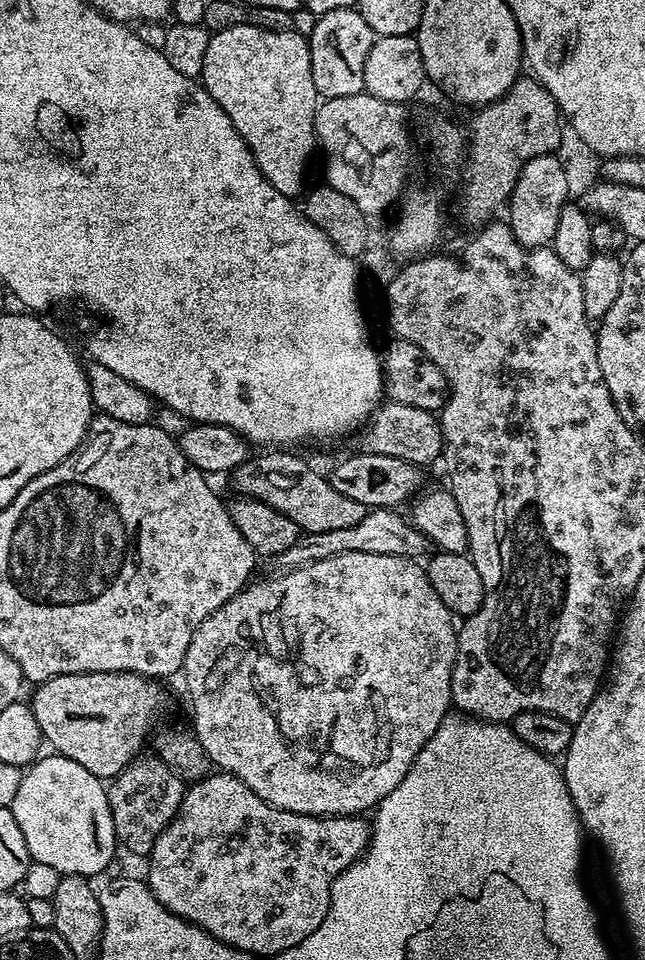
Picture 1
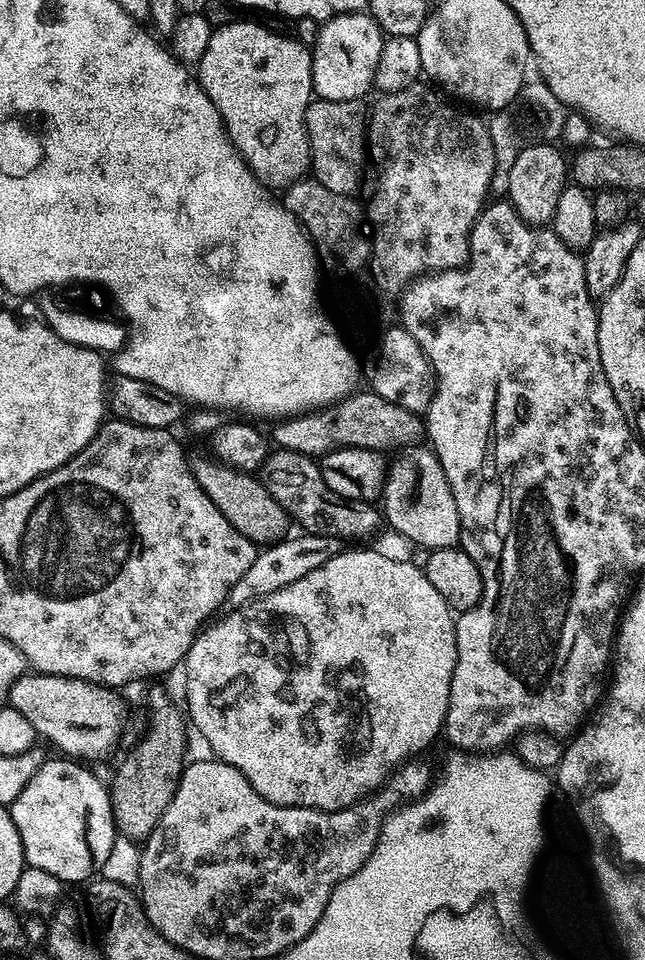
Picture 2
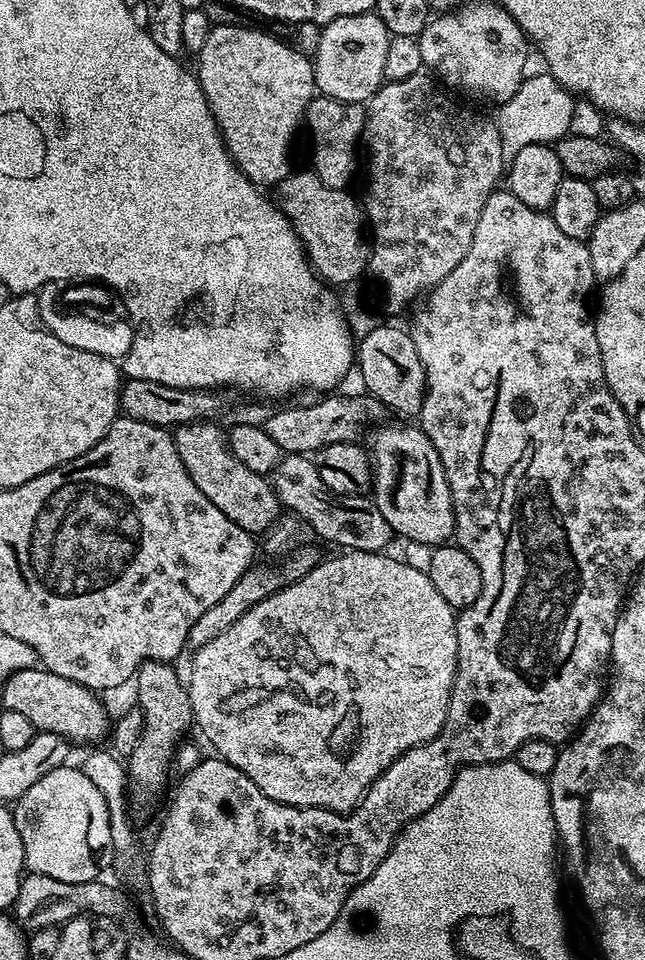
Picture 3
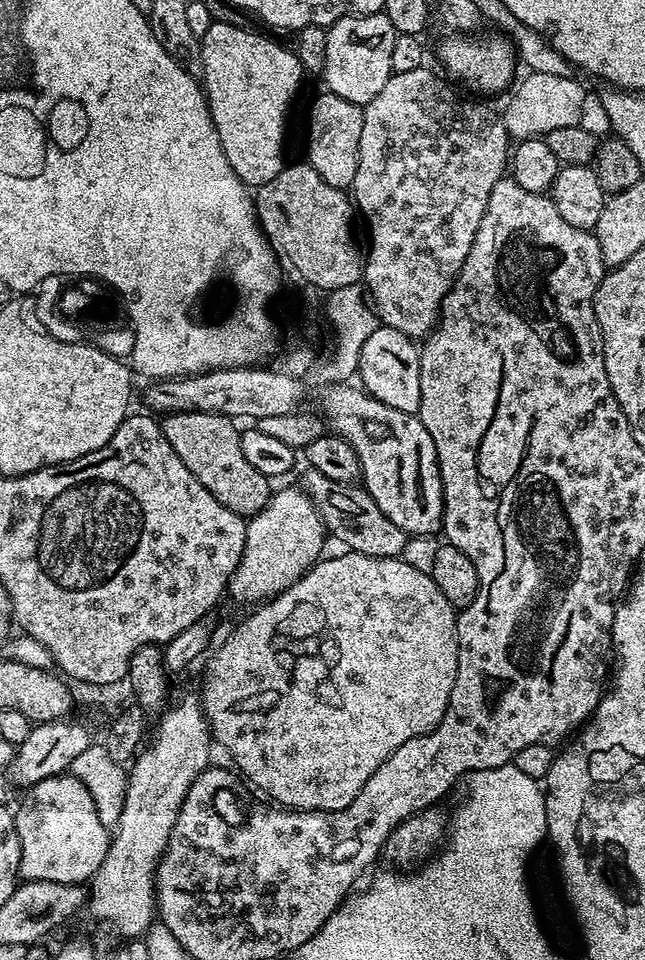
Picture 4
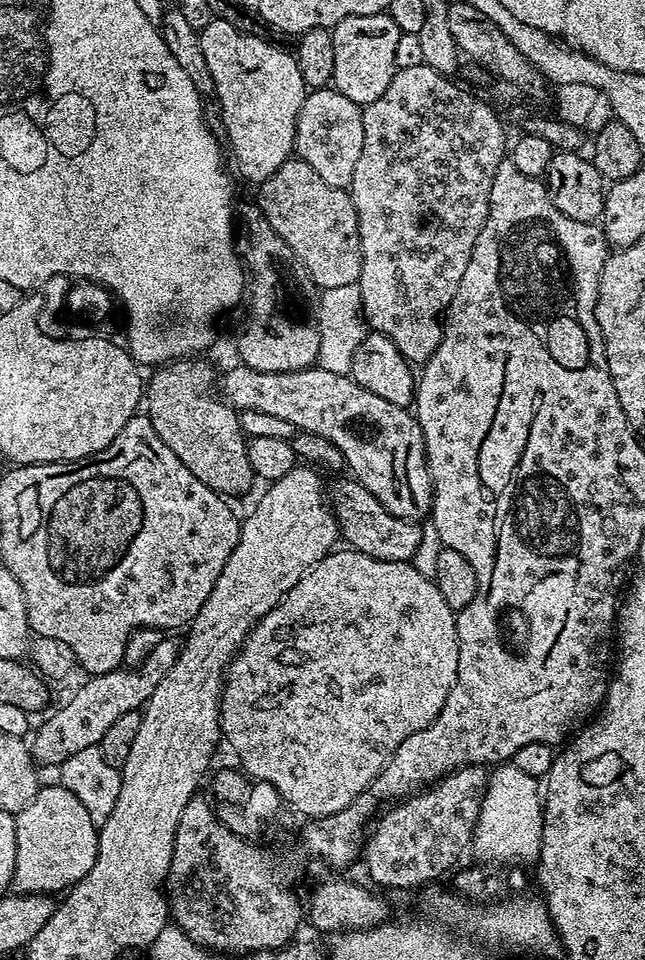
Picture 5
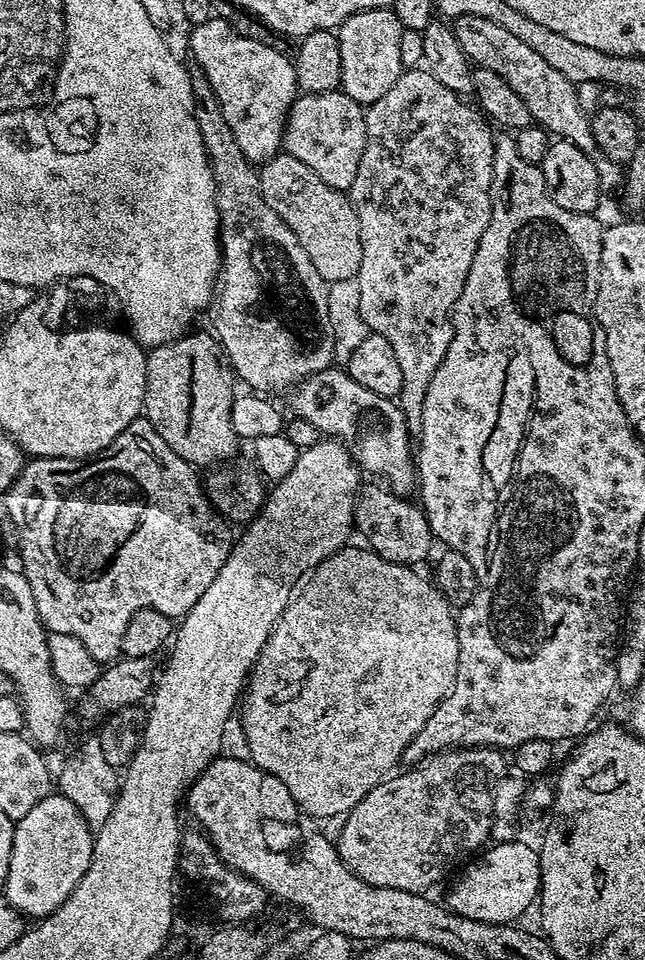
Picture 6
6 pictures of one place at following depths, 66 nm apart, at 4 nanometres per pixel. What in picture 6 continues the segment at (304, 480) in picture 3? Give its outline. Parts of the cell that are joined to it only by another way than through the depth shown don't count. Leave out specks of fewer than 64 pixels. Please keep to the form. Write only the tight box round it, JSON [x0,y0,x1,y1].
[354,482,434,566]

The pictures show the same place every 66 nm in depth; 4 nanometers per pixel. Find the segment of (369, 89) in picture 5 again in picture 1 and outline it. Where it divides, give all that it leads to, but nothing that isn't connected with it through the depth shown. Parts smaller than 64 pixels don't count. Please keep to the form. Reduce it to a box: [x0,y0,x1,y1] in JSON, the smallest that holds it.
[308,7,376,100]

